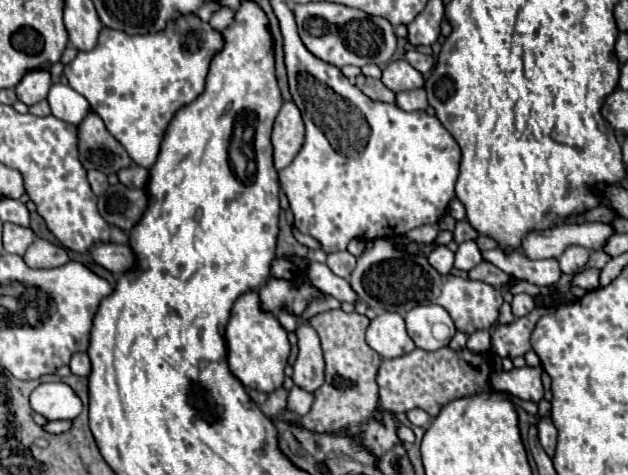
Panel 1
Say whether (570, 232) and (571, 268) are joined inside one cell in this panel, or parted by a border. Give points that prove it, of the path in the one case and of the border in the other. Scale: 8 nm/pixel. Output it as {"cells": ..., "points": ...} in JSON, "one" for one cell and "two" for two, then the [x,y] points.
{"cells":"two","points":[[558,259],[567,247],[572,247],[573,245],[585,247],[590,252]]}

